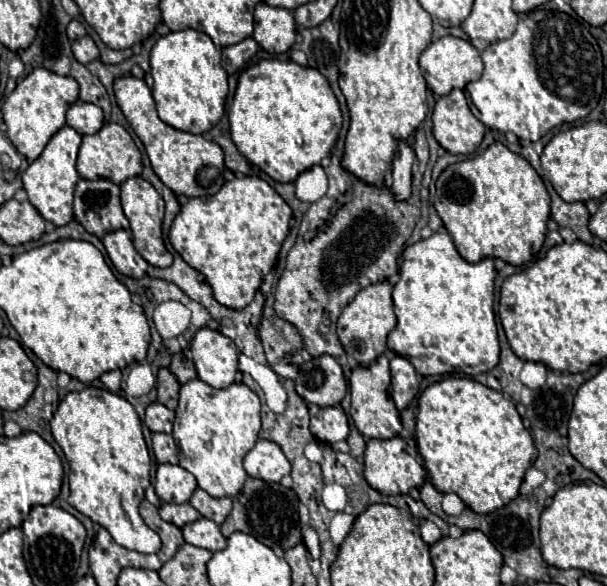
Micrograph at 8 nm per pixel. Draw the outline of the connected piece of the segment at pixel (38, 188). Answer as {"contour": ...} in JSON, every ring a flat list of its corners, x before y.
{"contour":[[63,126,59,132,53,134,41,156,33,160,21,176,29,202,39,210,39,214,45,220,53,222,55,226,65,226,73,220,73,192,79,180,79,174,75,170,75,160,79,146,81,146,81,134,75,132,71,126]]}

